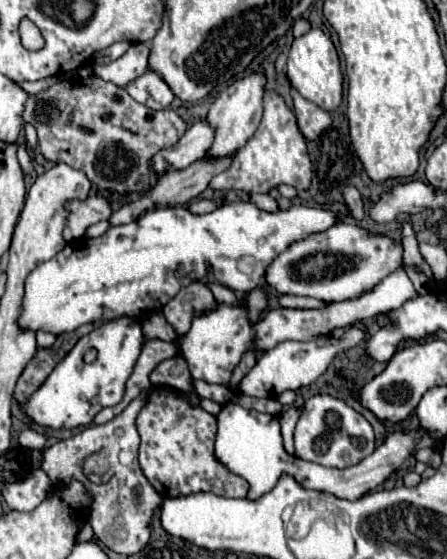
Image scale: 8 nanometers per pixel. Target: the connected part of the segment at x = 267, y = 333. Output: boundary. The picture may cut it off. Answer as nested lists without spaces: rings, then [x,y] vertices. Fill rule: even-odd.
[[[396,270],[396,274],[390,274],[388,278],[384,278],[372,292],[362,294],[360,298],[354,298],[348,302],[332,302],[320,310],[292,310],[292,308],[268,310],[268,314],[264,314],[260,322],[256,322],[256,350],[268,350],[286,340],[316,340],[316,338],[328,336],[334,328],[352,326],[358,320],[366,320],[366,318],[396,310],[412,298],[414,298],[414,286],[408,274],[404,270]]]

